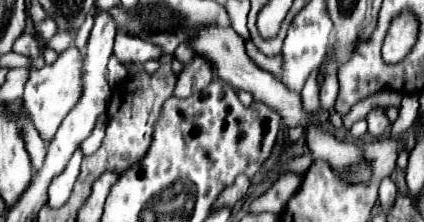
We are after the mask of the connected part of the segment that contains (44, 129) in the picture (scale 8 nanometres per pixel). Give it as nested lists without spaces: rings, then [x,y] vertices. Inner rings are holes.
[[[69,47],[67,51],[63,51],[55,59],[53,65],[47,65],[39,71],[33,71],[27,85],[25,85],[25,93],[23,93],[25,107],[31,113],[33,125],[37,127],[39,135],[45,141],[53,139],[61,121],[79,103],[79,99],[83,95],[83,59],[85,59],[85,55],[77,47]]]

